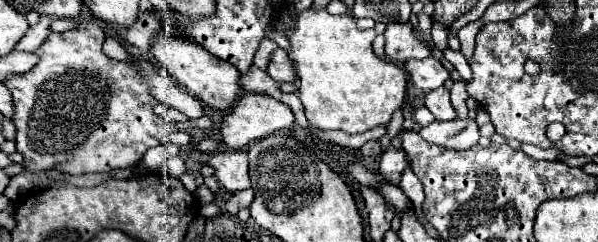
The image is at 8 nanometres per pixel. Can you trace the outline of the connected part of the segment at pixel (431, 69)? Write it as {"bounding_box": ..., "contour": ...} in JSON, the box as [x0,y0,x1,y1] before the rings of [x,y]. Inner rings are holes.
{"bounding_box":[405,55,449,91],"contour":[[[431,55],[427,59],[419,59],[419,61],[411,59],[411,61],[407,61],[405,69],[407,69],[411,81],[423,91],[439,89],[449,79],[449,71],[441,65],[441,61],[437,61]]]}

